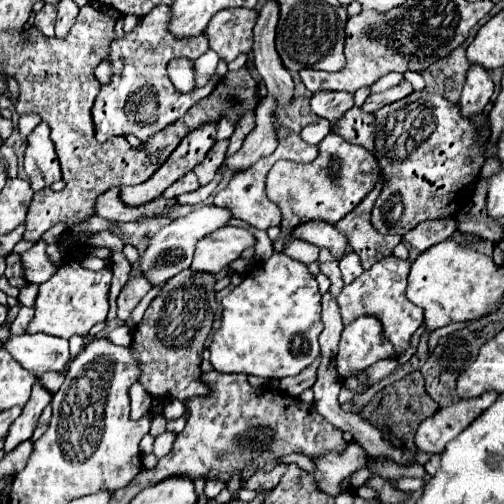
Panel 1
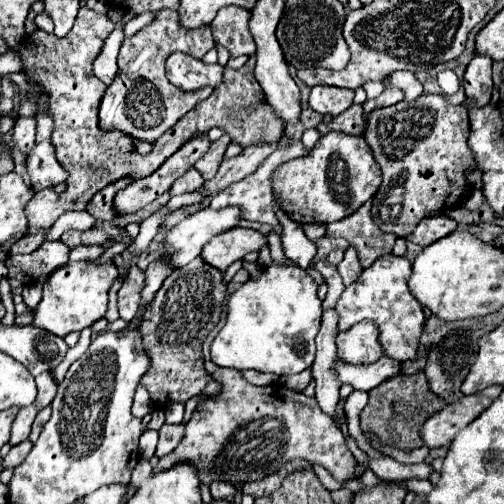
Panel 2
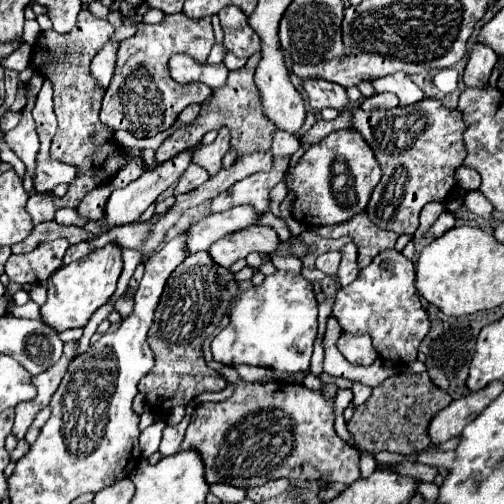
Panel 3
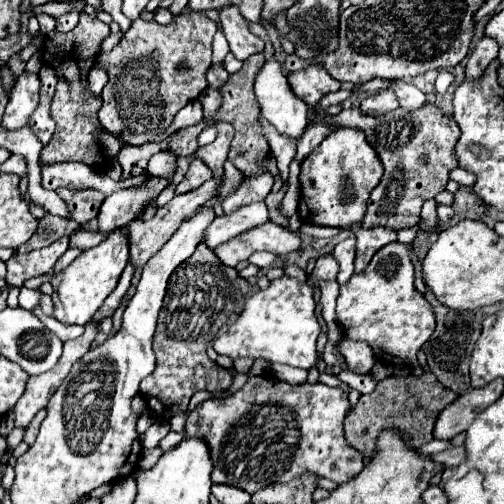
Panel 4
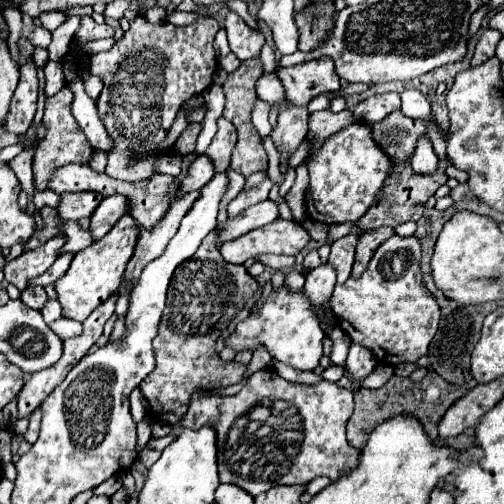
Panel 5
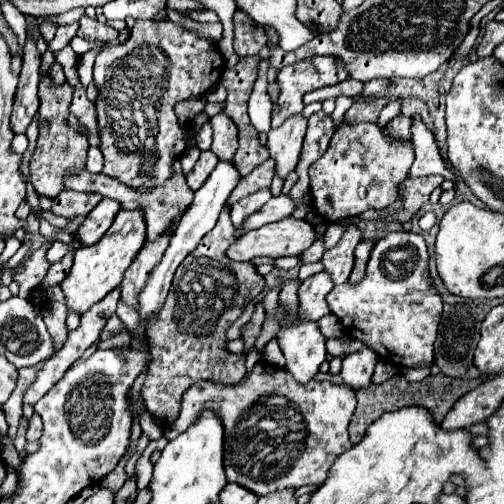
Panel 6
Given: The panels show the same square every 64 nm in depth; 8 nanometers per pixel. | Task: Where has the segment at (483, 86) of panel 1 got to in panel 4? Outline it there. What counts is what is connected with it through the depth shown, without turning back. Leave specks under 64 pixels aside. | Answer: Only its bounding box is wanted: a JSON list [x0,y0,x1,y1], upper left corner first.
[466,36,498,76]

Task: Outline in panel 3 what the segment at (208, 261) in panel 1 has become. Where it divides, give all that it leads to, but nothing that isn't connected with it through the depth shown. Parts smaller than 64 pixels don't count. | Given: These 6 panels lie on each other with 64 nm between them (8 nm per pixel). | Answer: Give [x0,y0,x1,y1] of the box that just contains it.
[208,226,282,268]

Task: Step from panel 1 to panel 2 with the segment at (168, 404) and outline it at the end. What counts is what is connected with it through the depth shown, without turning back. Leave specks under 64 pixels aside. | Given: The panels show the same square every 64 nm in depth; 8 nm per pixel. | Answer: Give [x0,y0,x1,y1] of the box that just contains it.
[165,402,185,424]

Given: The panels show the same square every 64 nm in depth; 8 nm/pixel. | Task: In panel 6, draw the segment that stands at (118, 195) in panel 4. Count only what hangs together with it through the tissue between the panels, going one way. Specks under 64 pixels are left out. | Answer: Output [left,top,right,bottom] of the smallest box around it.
[74,198,120,246]

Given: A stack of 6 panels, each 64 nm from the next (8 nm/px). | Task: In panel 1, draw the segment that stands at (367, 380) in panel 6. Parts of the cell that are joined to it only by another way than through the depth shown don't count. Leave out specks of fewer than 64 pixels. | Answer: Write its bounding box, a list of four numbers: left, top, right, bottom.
[336,316,394,378]

